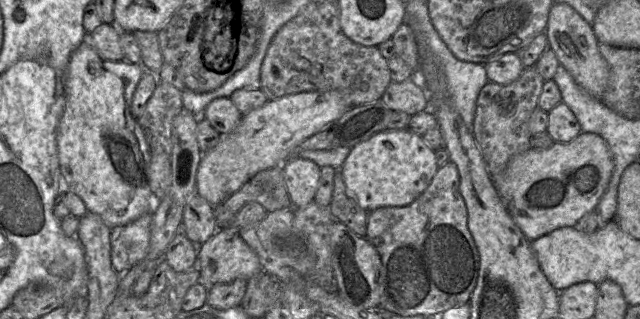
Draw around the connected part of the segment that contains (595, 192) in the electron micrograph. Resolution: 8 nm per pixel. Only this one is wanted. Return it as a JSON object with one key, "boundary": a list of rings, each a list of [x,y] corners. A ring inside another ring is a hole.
{"boundary":[[[582,131],[572,141],[568,143],[554,142],[553,145],[548,149],[530,148],[524,152],[516,154],[509,160],[504,169],[500,173],[491,176],[491,179],[495,189],[503,200],[514,222],[521,229],[525,237],[532,242],[539,237],[548,234],[556,229],[562,227],[575,227],[584,215],[594,209],[597,209],[598,203],[608,187],[613,169],[614,161],[606,141],[596,133]]]}

